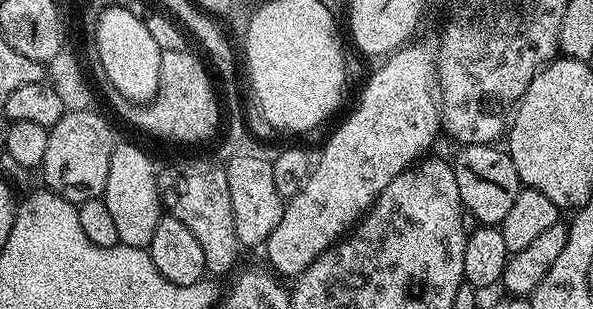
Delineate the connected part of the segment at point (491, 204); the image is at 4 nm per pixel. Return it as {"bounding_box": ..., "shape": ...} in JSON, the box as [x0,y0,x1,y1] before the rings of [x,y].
{"bounding_box":[452,145,522,227],"shape":[[[499,145],[491,146],[466,146],[457,149],[456,158],[452,162],[454,180],[458,180],[458,196],[465,210],[469,210],[477,217],[480,224],[485,226],[499,227],[502,220],[506,220],[506,212],[510,212],[510,207],[514,205],[514,200],[518,200],[522,189],[522,183],[518,176],[518,168],[514,168],[514,160],[510,160],[507,149]]]}

